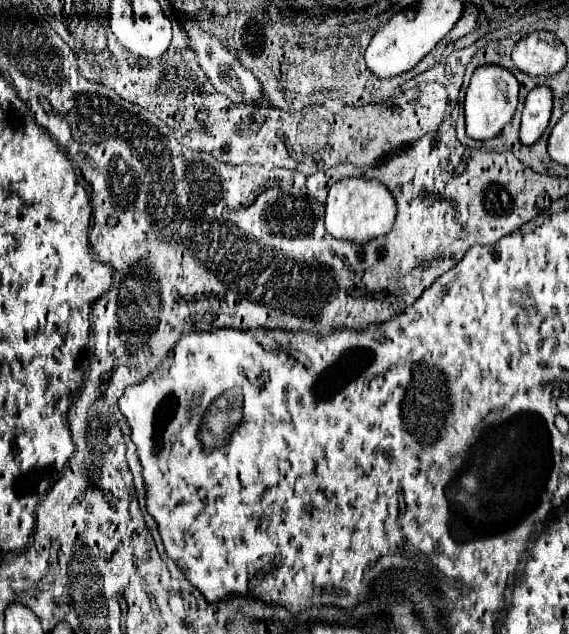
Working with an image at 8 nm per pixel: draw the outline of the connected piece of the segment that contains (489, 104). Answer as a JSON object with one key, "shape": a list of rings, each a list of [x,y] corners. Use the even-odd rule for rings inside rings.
{"shape":[[[495,64],[479,66],[471,76],[471,84],[465,96],[467,136],[471,136],[473,140],[489,140],[499,136],[501,130],[511,122],[515,114],[517,96],[519,96],[519,82],[507,68]]]}

